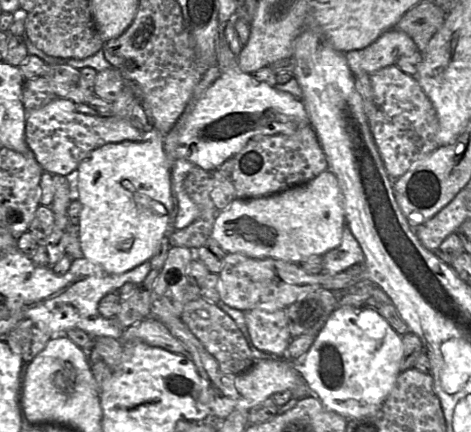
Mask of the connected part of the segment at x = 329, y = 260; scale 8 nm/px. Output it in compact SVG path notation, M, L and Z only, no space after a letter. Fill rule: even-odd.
M348 225L343 227L339 246L323 255L323 272L329 275L339 274L355 265L363 265L364 253Z

